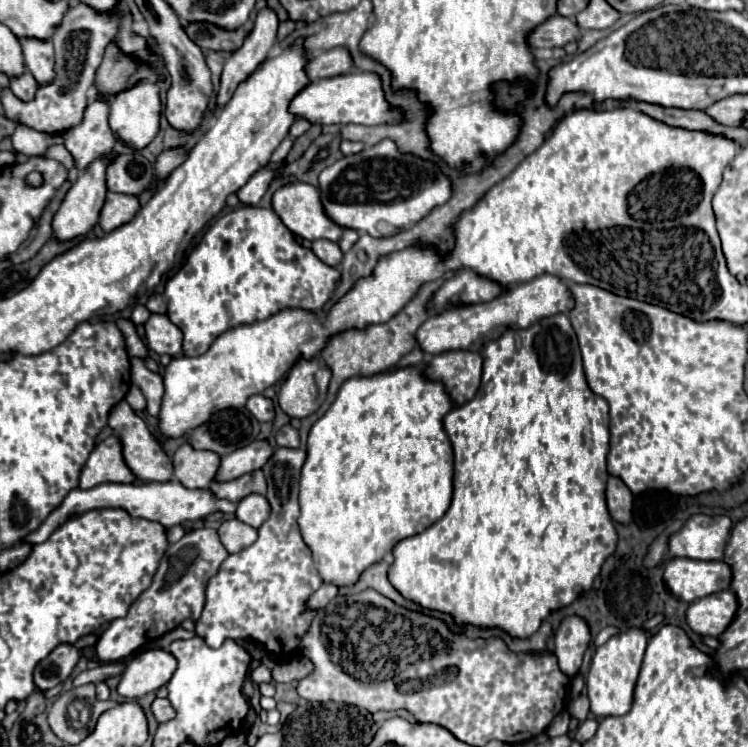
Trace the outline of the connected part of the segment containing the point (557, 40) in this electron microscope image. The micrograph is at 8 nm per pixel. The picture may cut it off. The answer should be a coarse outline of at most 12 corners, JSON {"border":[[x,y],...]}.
{"border":[[554,15],[528,35],[534,49],[578,41],[572,19]]}

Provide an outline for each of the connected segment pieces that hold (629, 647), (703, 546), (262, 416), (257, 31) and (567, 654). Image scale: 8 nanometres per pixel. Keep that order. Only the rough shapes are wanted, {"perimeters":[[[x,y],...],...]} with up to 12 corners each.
{"perimeters":[[[626,629],[596,649],[586,679],[596,717],[626,715],[646,635]],[[692,515],[668,557],[722,559],[732,521]],[[252,395],[246,409],[258,421],[274,419],[274,405],[264,395]],[[258,11],[252,33],[228,57],[218,109],[256,71],[276,43],[276,13]],[[564,617],[554,633],[554,655],[568,677],[580,671],[588,623]]]}

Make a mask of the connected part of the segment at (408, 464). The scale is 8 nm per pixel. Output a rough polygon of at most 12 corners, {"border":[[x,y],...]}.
{"border":[[352,377],[312,425],[298,525],[356,585],[452,501],[442,383]]}

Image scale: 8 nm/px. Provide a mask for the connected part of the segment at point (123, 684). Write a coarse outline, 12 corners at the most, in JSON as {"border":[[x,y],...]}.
{"border":[[164,649],[136,653],[118,695],[138,699],[166,685],[176,659]]}

